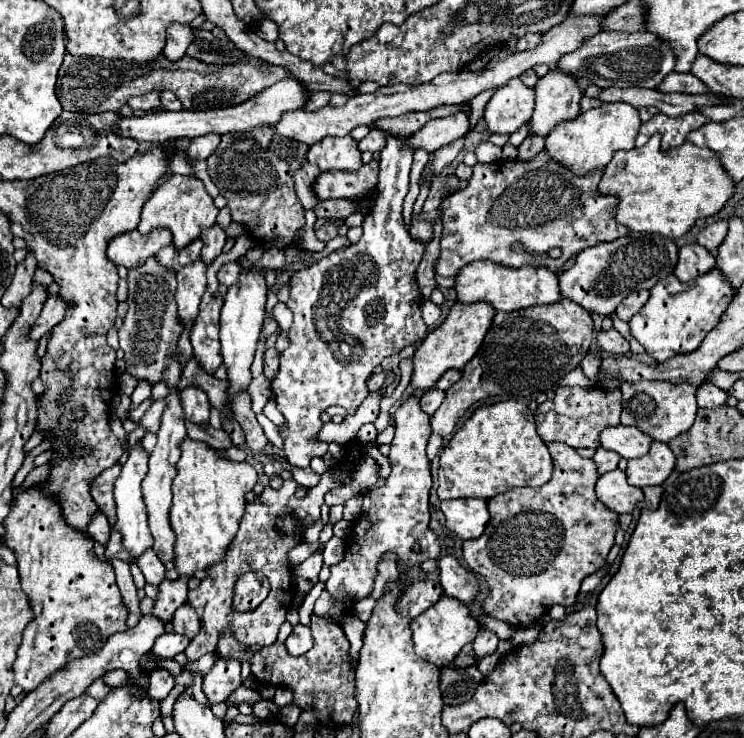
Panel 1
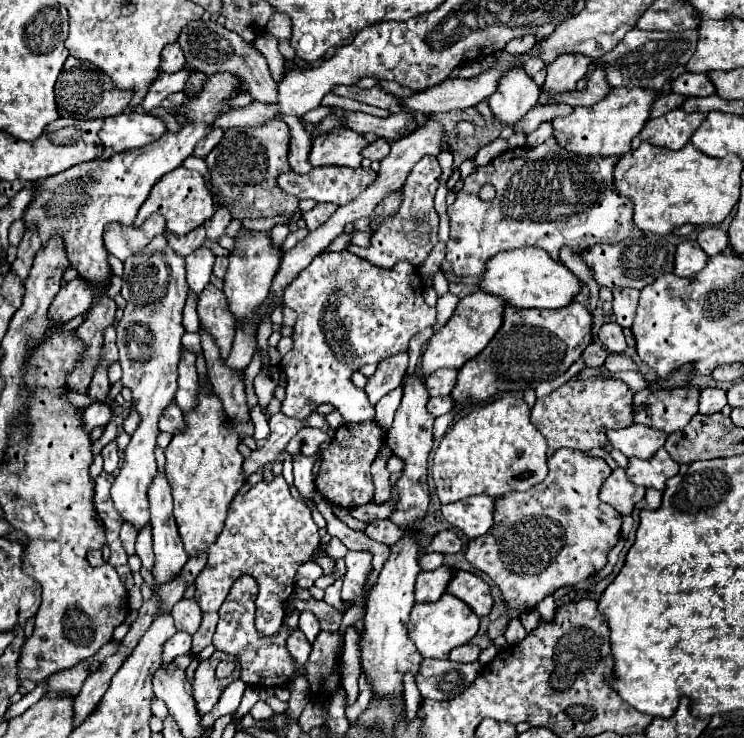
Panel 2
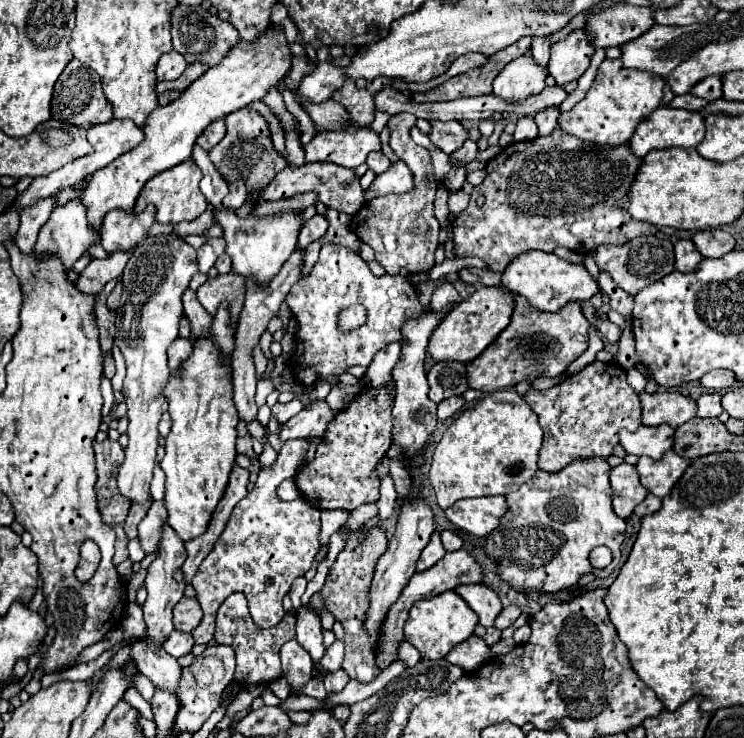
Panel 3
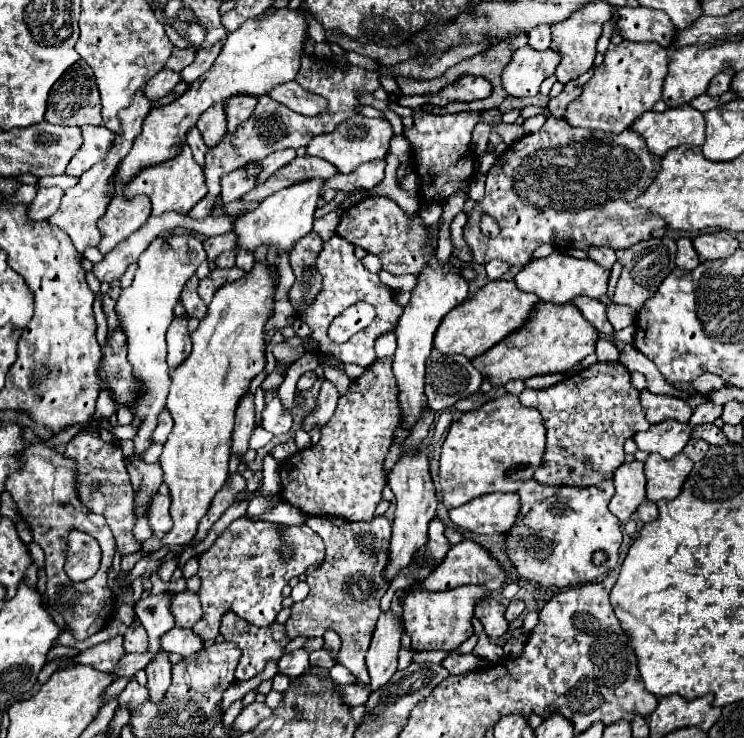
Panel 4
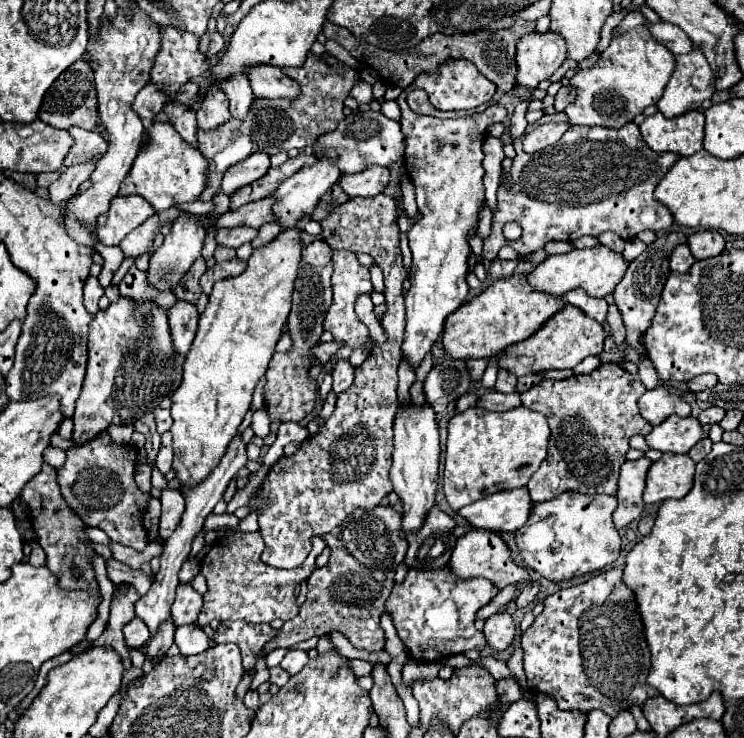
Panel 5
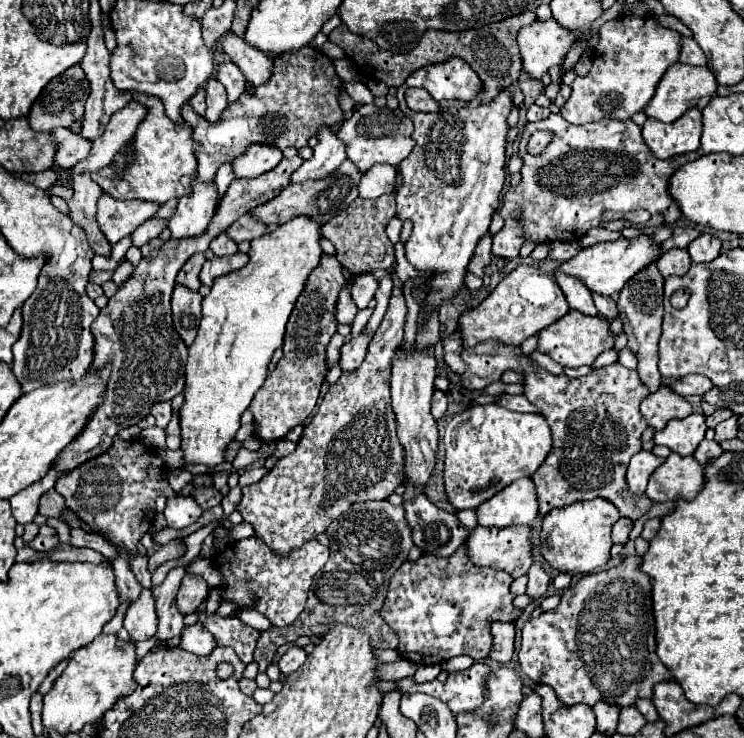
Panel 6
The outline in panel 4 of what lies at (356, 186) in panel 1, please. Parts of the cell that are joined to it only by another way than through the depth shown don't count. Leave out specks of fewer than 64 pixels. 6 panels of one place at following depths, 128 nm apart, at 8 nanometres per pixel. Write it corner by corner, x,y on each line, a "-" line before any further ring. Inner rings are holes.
304,156
304,158
294,158
290,164
286,164
284,168
276,170
262,186
256,186
254,190
250,190
248,194
242,196
242,200
264,200
268,198
270,194
278,192
278,190
284,190
288,186
294,186
298,182
304,182
304,180
312,180
312,178
320,178
320,180
328,180
332,176
336,176
336,168
332,164
328,164
326,160
320,160
320,158
310,158
310,156

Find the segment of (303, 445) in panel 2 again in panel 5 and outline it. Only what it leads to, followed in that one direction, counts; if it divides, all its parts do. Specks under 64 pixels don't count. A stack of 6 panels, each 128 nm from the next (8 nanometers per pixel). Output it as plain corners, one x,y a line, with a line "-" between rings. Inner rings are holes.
230,532
232,540
216,542
210,552
202,560
202,576
206,578
208,590
204,594
204,606
198,618
200,626
208,626
212,620
244,620
252,624
272,622
274,618
290,620
296,616
296,596
294,588
298,580
304,580
312,574
316,558
324,550
324,540
314,536
312,538
312,552
308,558
294,570
280,570
264,564
260,554
264,550
264,540
260,532

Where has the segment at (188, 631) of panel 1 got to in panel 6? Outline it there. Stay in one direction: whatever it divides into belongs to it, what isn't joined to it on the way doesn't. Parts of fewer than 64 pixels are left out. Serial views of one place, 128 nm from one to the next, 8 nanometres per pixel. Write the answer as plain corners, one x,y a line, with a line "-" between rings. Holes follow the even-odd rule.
184,576
178,596
176,596
176,606
178,606
180,614
184,614
184,616
192,614
204,600
206,592
208,592
208,586
200,576

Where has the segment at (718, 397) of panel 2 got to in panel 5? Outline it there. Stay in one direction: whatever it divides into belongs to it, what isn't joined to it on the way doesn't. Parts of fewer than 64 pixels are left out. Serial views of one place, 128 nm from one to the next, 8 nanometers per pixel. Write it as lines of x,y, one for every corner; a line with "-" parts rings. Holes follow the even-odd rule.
718,406
706,408
706,410
702,410
702,412
698,414
700,424
716,424
716,422
720,422
722,418
724,418
724,410
718,408

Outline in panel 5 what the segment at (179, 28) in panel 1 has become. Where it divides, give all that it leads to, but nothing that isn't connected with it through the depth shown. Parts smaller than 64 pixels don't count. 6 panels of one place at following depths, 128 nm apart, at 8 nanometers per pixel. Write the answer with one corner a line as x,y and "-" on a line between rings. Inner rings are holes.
146,84
136,94
132,108
136,108
136,112
140,114
144,124
150,126
156,120
156,116
160,116
166,100
168,100
168,96
166,96
166,92
162,92
162,88
158,84

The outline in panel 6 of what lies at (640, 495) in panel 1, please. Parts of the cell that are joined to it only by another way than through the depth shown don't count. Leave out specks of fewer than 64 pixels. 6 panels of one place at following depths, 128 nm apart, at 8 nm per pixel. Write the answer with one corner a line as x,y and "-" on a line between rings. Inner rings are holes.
638,452
632,456
628,472
626,472
626,484
630,494
642,494
646,490
650,474
662,464
664,460
654,456
652,452
-
620,518
614,526
612,526
612,540
614,542
628,542
628,534
632,530
632,520
630,518

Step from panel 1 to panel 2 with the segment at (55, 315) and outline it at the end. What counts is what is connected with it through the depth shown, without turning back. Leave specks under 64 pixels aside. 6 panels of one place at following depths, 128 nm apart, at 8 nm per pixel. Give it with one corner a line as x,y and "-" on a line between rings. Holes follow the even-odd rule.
74,278
52,300
48,308
48,322
58,326
80,316
92,304
92,298
94,298
92,286
84,284
84,280
80,278

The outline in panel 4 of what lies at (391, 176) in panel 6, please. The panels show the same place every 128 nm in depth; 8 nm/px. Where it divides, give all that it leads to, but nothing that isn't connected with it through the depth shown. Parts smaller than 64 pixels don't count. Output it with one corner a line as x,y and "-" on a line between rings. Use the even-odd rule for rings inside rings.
372,160
368,164
360,164
360,168
356,168
356,172
344,176
344,174
338,174
336,178
328,180
322,190
320,190
320,196
324,196
324,192
328,188
336,188
336,190
354,190
354,188
362,188
362,190
368,190
372,186
376,186
378,182
382,182
384,178
384,168
386,168
386,160

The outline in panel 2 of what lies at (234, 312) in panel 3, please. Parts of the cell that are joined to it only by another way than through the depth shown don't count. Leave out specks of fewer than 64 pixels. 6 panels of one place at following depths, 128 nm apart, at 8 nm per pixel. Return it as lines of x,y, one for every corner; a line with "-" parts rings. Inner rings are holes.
208,284
198,298
198,316
200,328
204,328
204,332
208,332
214,338
216,346
220,348
220,358
226,360
234,340
234,320
228,312
224,292

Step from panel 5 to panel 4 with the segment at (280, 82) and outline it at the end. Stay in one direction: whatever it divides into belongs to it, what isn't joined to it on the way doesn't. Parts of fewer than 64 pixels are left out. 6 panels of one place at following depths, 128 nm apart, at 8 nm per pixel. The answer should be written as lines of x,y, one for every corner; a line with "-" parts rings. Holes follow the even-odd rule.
294,80
276,86
272,92
268,92
268,96
304,116
318,116
328,110
326,98
300,88
300,84
296,84

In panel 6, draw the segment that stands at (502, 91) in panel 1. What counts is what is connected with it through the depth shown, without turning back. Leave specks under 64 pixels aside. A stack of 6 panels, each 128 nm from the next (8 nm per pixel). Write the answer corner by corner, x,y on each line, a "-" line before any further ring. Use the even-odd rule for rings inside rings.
552,18
546,22
536,20
536,24
520,30
518,46
524,72
532,80
540,80
552,66
564,62
564,56
572,46
572,36

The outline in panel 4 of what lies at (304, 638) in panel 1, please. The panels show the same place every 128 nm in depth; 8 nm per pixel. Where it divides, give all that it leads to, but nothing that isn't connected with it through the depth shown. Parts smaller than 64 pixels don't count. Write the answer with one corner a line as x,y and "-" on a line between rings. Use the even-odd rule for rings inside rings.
306,650
288,652
278,662
278,670
286,676
292,676
292,678
302,676
308,668
310,668
310,662
308,662
308,652

